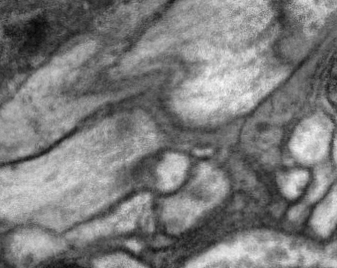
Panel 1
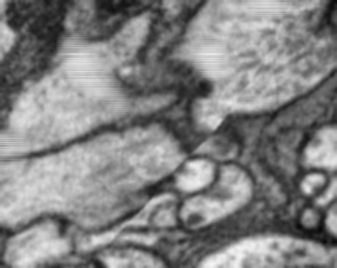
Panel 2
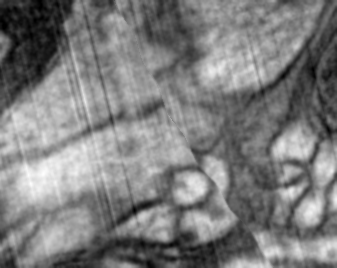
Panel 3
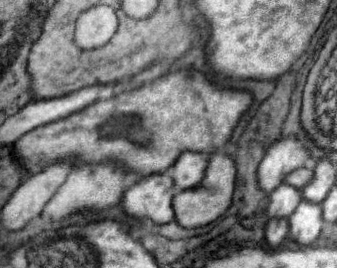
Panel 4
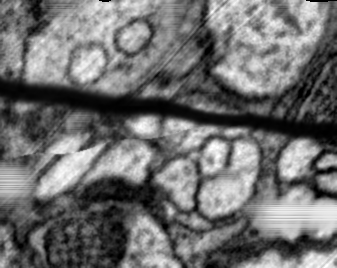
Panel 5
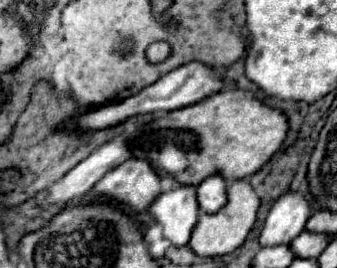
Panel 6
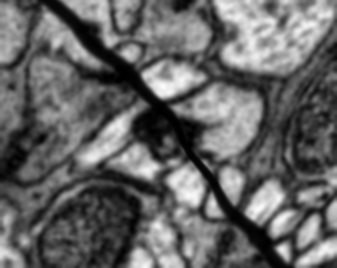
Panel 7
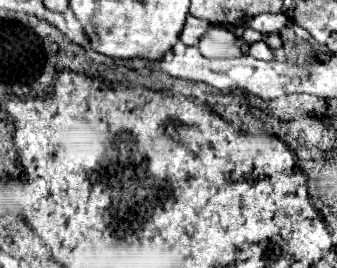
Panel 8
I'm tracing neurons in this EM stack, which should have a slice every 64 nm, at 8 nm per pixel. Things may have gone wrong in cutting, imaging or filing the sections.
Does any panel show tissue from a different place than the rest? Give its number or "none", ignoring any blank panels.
8

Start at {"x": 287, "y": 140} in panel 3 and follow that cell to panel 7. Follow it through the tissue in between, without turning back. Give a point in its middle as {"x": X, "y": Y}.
{"x": 269, "y": 198}

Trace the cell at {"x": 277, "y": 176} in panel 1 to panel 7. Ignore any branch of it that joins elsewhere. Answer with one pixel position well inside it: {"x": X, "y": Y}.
{"x": 315, "y": 197}

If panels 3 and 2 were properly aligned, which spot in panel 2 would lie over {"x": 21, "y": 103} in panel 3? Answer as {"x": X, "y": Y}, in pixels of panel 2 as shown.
{"x": 29, "y": 92}

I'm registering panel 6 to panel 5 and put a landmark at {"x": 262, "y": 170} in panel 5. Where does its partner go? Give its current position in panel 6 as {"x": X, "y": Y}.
{"x": 252, "y": 217}

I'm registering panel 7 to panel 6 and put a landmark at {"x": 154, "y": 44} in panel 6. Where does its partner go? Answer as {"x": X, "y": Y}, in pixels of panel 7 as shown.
{"x": 120, "y": 47}

